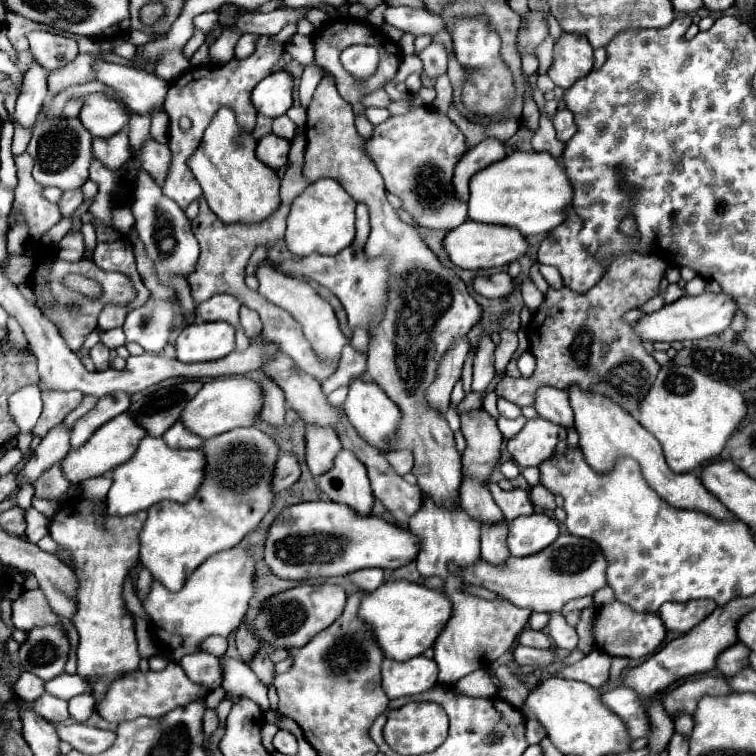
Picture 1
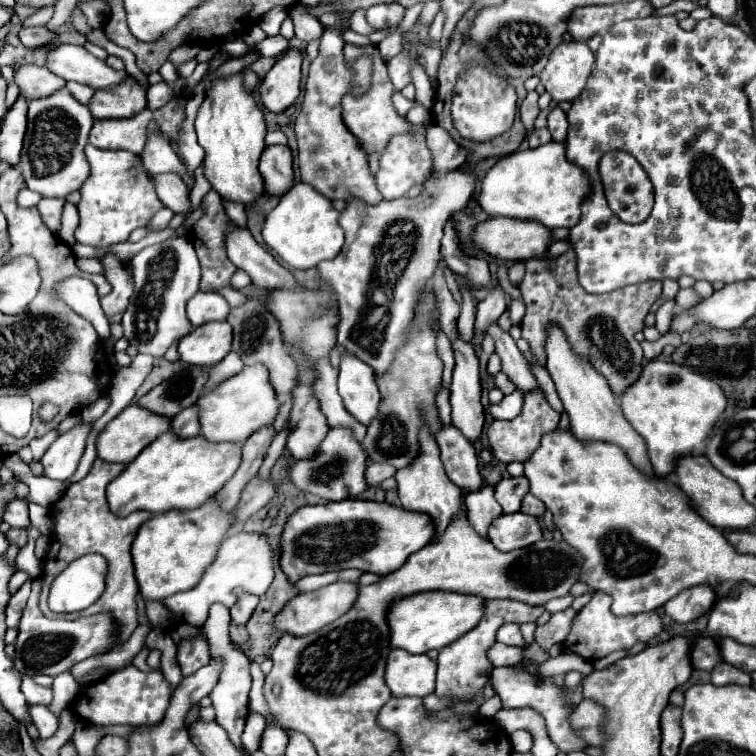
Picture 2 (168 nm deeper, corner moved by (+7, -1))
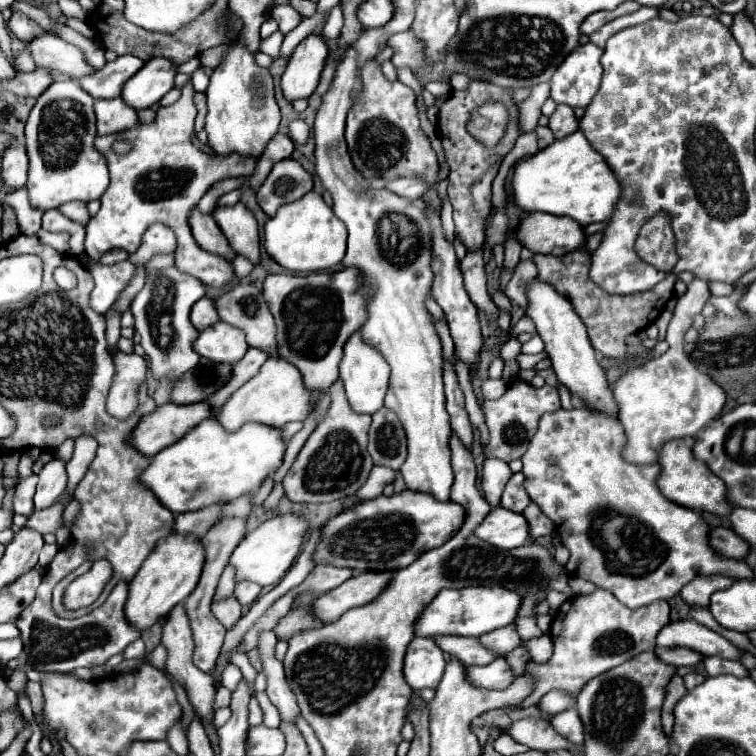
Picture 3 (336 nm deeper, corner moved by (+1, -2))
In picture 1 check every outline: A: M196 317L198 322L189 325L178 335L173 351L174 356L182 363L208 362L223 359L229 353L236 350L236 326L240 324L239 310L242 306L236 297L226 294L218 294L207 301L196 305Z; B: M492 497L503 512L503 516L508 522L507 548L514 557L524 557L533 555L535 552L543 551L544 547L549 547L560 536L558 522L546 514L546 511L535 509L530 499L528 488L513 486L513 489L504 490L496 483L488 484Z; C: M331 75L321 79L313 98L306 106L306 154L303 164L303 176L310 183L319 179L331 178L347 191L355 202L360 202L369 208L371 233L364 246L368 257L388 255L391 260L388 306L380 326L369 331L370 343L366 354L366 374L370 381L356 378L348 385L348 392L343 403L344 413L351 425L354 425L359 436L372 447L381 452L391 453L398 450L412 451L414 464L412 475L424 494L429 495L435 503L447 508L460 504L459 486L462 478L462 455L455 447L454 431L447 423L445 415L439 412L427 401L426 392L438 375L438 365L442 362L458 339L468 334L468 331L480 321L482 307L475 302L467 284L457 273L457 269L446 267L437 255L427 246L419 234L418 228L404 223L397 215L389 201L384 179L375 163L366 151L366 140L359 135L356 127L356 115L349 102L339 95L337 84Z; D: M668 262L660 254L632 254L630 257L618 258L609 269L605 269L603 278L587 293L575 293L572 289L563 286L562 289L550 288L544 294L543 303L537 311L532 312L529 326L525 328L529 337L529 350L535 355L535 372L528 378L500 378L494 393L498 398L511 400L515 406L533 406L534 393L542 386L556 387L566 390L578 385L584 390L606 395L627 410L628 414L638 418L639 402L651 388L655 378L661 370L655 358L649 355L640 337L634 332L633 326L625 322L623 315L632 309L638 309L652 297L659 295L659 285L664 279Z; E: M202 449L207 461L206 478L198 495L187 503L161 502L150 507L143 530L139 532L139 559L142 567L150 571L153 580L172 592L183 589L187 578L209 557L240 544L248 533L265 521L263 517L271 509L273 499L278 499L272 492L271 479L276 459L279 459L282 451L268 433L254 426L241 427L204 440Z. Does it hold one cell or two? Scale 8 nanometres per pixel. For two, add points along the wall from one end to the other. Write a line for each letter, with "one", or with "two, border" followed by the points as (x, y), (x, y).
A: two, border (198, 320), (224, 320), (235, 326)
B: two, border (535, 510), (521, 514), (508, 522)
C: two, border (370, 380), (385, 393), (401, 413), (393, 434), (387, 440), (391, 451)
D: one
E: one

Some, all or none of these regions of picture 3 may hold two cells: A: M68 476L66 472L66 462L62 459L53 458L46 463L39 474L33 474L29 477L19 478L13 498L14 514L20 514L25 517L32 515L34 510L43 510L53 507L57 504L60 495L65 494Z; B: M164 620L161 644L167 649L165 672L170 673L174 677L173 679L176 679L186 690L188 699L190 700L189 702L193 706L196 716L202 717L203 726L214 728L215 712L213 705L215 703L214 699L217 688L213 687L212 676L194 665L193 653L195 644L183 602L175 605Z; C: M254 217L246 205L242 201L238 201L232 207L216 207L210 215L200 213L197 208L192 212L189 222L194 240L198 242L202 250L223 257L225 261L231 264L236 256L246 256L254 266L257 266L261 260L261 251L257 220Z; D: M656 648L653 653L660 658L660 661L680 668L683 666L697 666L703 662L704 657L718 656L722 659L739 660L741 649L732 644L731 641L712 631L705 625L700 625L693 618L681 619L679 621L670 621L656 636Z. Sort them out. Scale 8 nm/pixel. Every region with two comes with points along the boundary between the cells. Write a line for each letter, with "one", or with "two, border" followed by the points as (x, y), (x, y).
A: two, border (38, 474), (38, 480), (32, 497), (35, 509)
B: one
C: two, border (211, 214), (229, 246), (237, 255)
D: two, border (656, 647), (681, 646), (692, 648), (703, 657)

